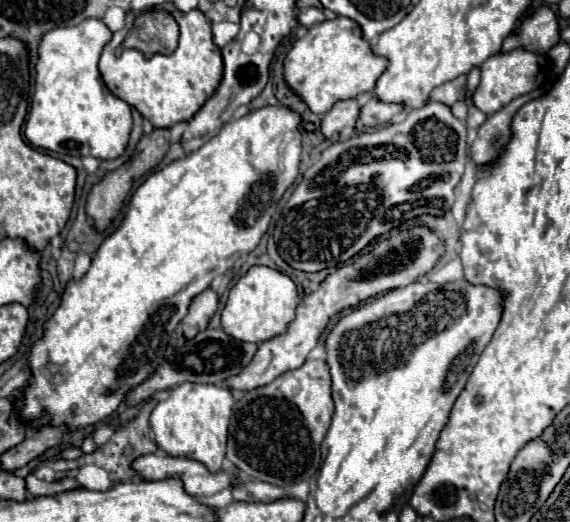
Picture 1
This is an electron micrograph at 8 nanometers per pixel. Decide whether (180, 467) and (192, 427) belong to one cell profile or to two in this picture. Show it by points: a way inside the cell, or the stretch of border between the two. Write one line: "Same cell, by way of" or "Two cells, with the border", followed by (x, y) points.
Two cells, with the border (158, 452), (178, 458), (197, 460), (204, 464), (211, 473), (218, 473), (221, 469), (225, 468)

